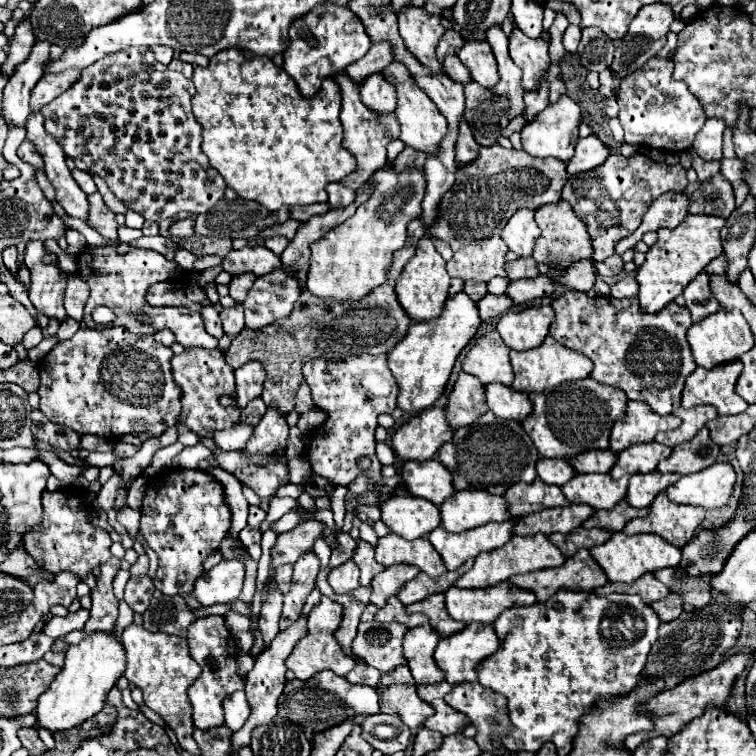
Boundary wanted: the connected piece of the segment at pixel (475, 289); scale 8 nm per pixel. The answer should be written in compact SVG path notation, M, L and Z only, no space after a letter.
M467 280L467 282L465 282L465 294L467 294L473 302L477 302L477 300L481 300L481 298L487 294L487 284Z

